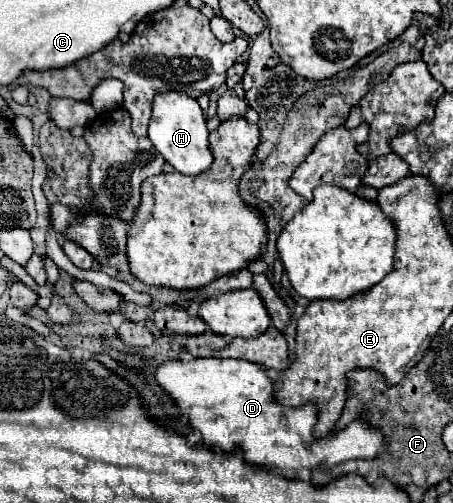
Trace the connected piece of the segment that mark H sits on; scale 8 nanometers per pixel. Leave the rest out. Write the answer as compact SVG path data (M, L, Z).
M164 92L154 96L152 118L148 124L148 138L152 140L154 148L166 158L166 162L182 174L200 174L212 164L204 112L200 110L194 98L182 92Z

